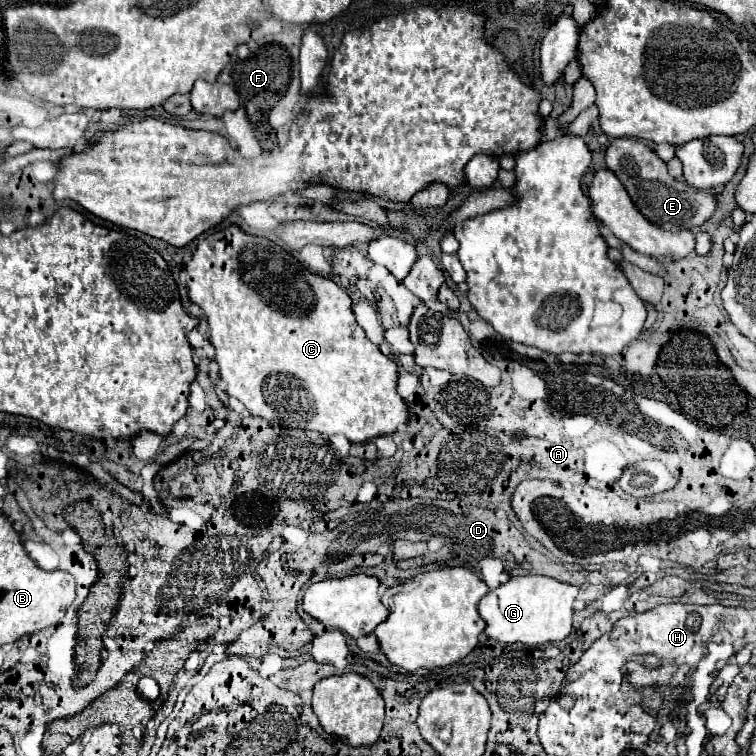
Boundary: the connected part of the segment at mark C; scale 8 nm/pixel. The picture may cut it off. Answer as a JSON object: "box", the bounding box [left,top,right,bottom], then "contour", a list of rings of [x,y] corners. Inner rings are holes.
{"box":[186,224,408,442],"contour":[[[232,224],[230,228],[224,228],[220,232],[214,232],[214,234],[202,238],[198,242],[196,250],[192,252],[190,262],[186,264],[188,298],[194,304],[198,304],[206,314],[206,320],[208,320],[208,326],[210,326],[210,342],[216,348],[216,358],[214,360],[220,366],[220,378],[226,384],[226,394],[232,396],[232,398],[238,398],[252,416],[262,416],[266,420],[280,420],[290,428],[316,430],[324,436],[344,434],[350,442],[366,442],[366,440],[372,440],[380,434],[392,434],[398,428],[398,424],[404,424],[408,420],[406,404],[400,398],[400,394],[396,392],[396,378],[398,378],[396,362],[392,358],[384,356],[380,352],[380,348],[366,338],[364,330],[354,320],[350,296],[336,282],[332,282],[330,278],[322,278],[318,274],[308,272],[292,254],[288,254],[288,252],[276,254],[274,248],[276,248],[274,242],[250,236],[250,234],[242,232],[240,226]]]}

